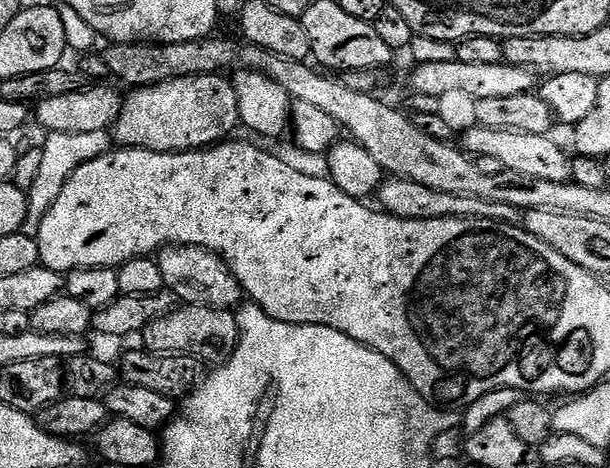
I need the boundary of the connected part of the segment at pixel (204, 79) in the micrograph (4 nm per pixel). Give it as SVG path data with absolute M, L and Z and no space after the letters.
M223 73L219 74L195 74L194 76L182 76L178 80L166 80L157 86L141 86L133 89L131 92L123 95L120 111L116 117L116 122L110 127L110 133L114 139L115 145L120 148L130 150L149 150L150 152L158 152L159 154L178 154L185 150L203 150L210 146L215 146L218 142L223 142L229 137L228 134L232 129L240 126L240 117L238 116L238 96L232 87L232 78Z

